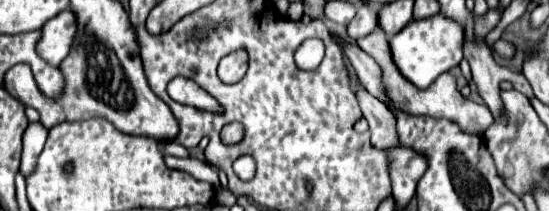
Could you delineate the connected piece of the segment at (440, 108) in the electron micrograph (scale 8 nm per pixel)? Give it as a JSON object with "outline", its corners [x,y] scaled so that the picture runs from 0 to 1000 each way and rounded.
{"outline":[[[689,128],[681,156],[659,175],[648,194],[659,242],[667,242],[696,327],[699,403],[707,403],[707,517],[721,555],[721,536],[743,536],[743,545],[776,545],[787,564],[816,564],[831,573],[831,592],[854,635],[880,640],[887,607],[898,583],[900,559],[891,517],[845,464],[832,422],[831,374],[820,346],[801,355],[780,422],[758,422],[743,374],[732,365],[732,346],[721,327],[721,299],[714,289],[714,251],[707,232],[707,185],[699,147]]]}

